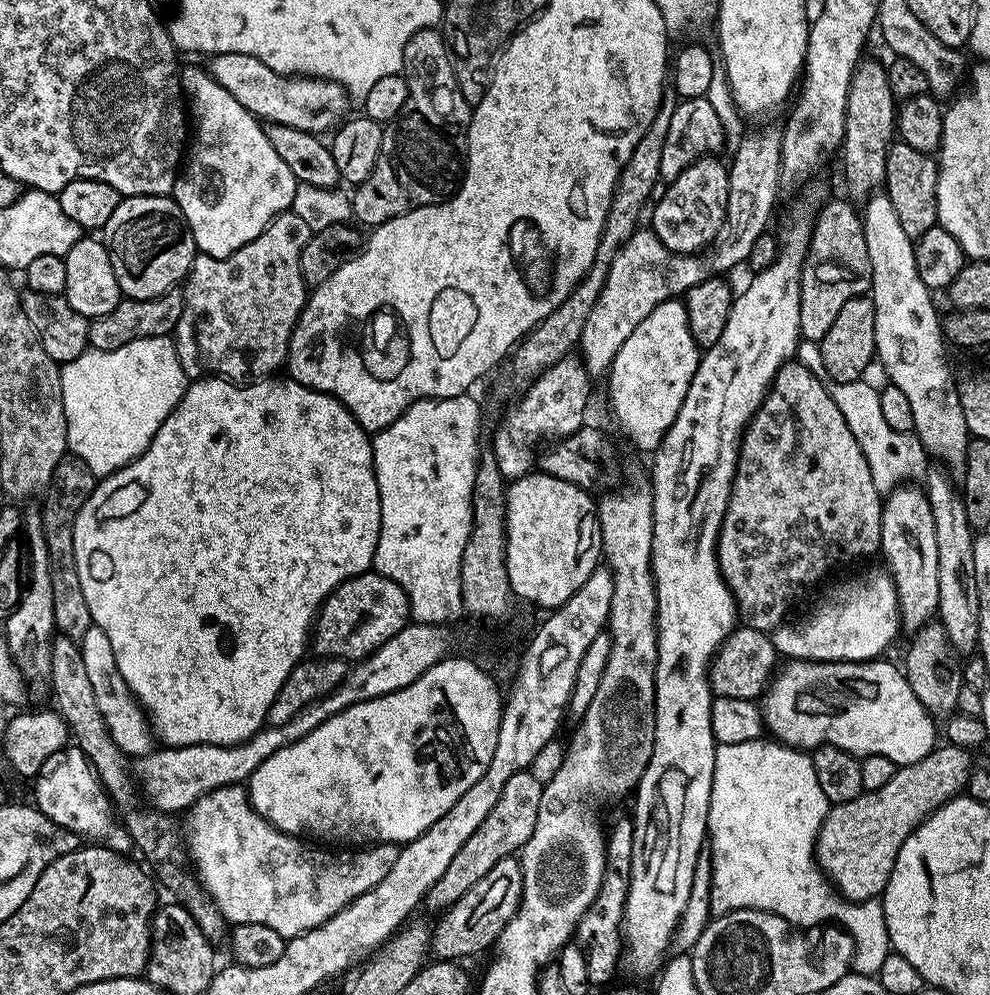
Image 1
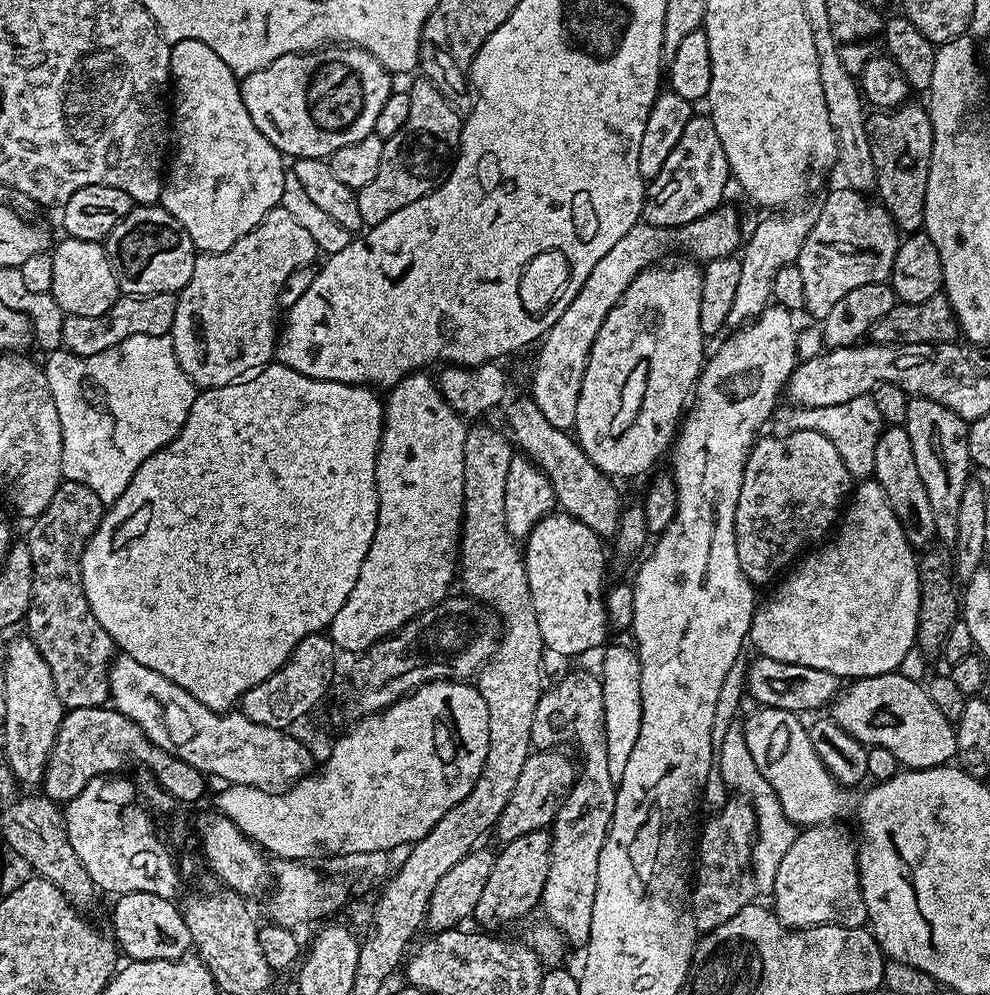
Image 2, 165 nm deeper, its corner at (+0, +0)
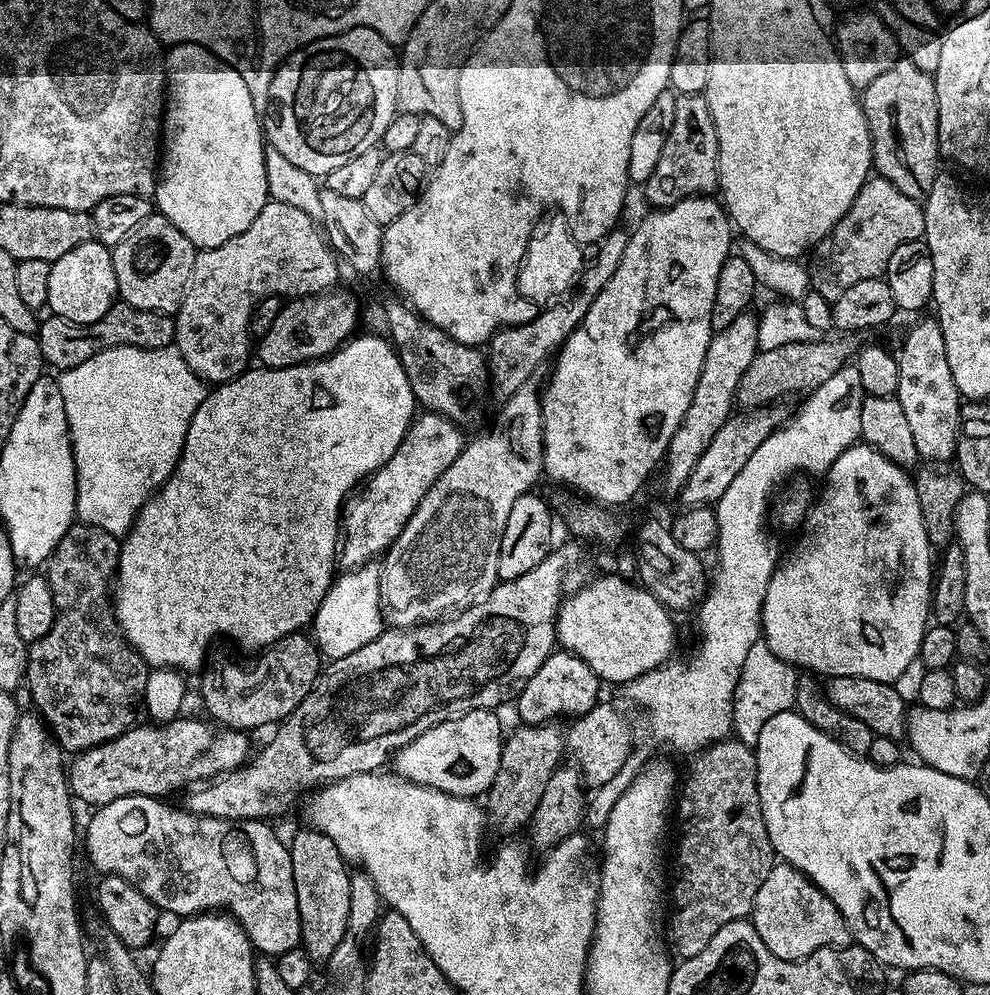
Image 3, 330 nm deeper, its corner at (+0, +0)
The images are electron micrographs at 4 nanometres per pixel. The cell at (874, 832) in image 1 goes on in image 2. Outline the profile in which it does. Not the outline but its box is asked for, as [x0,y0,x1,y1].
[770,822,868,928]

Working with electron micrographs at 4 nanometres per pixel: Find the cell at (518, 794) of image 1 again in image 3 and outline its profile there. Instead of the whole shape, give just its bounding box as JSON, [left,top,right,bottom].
[566,702,633,789]

